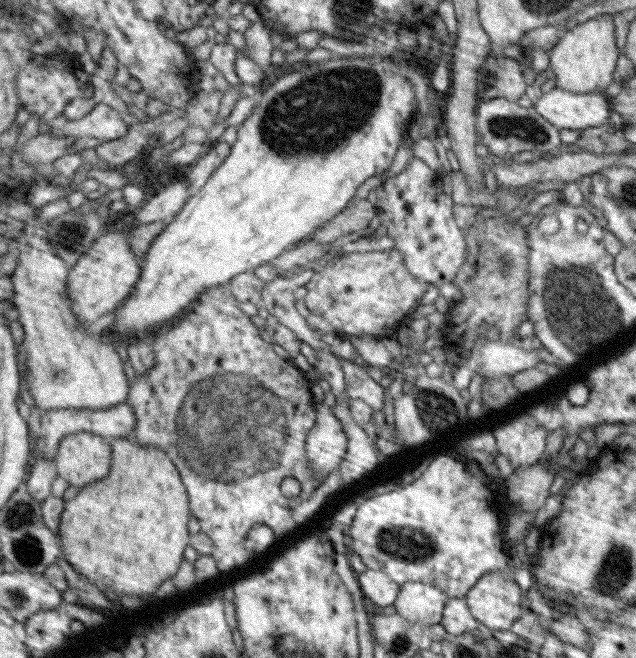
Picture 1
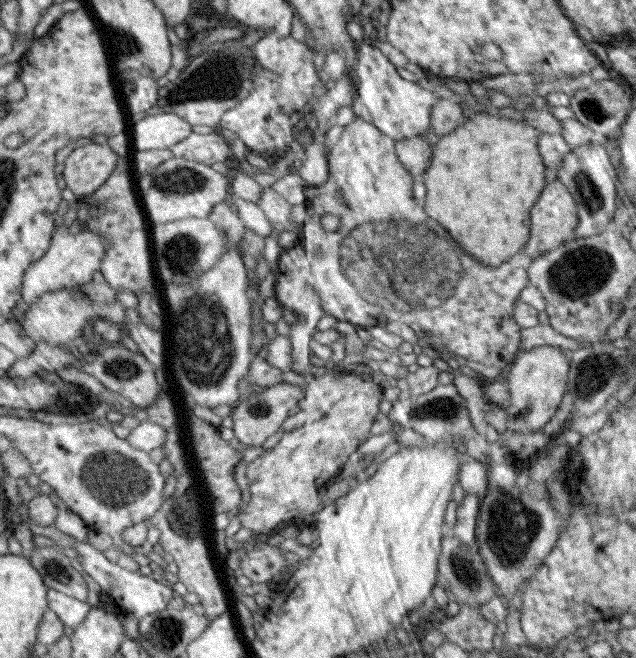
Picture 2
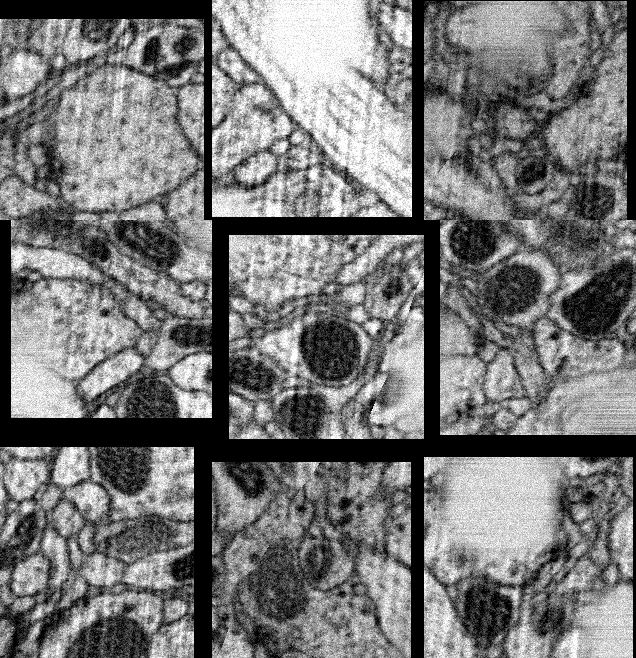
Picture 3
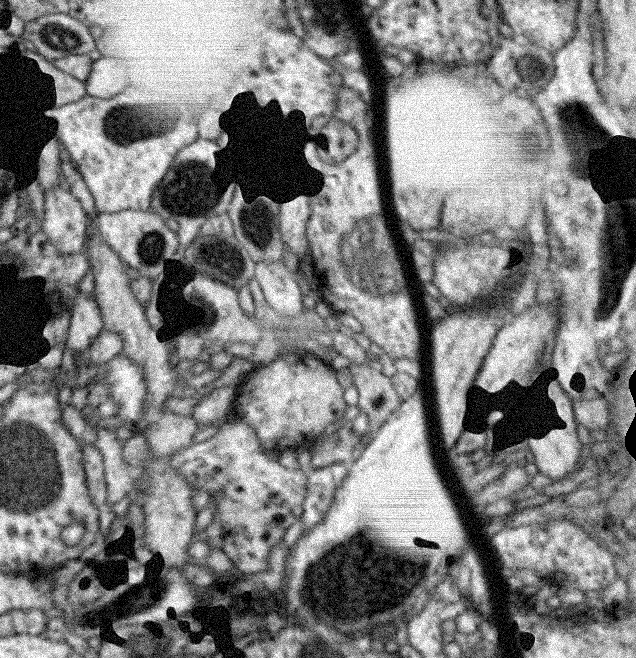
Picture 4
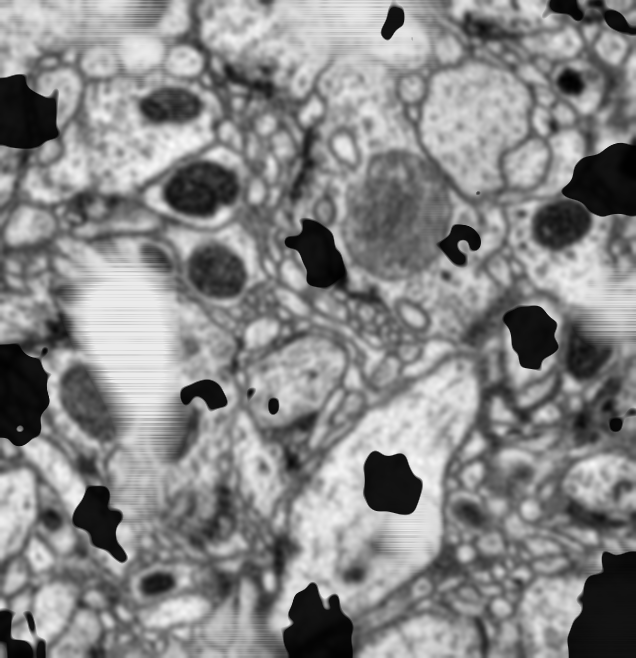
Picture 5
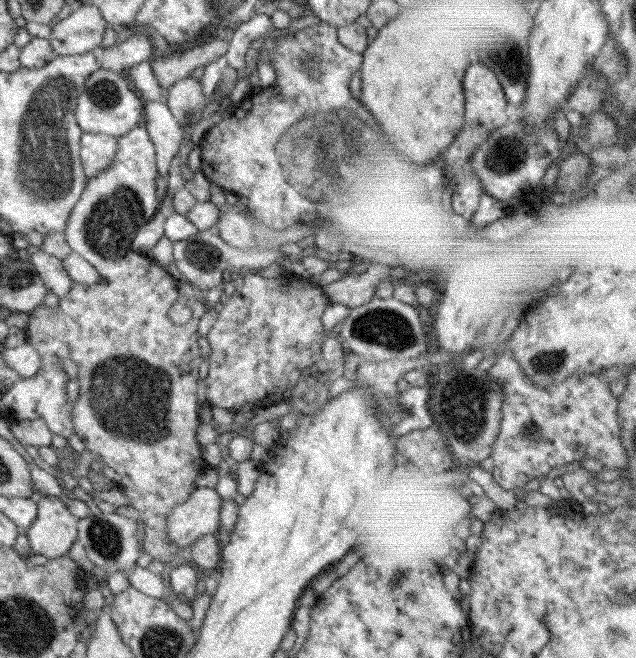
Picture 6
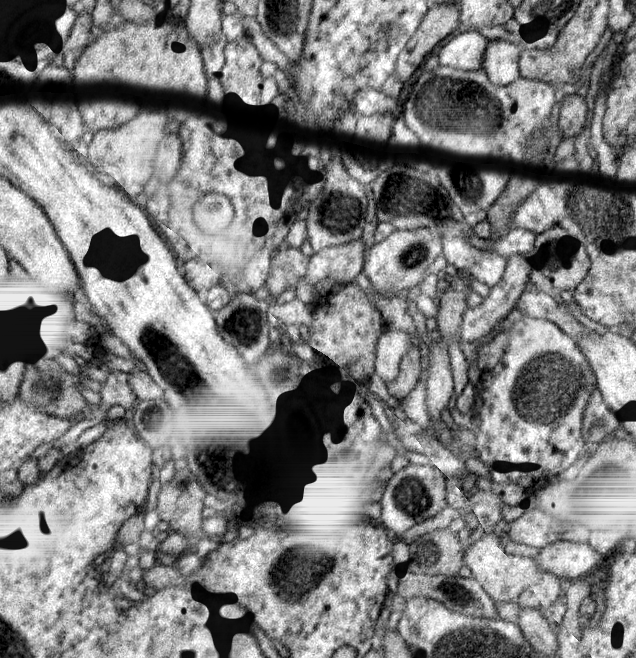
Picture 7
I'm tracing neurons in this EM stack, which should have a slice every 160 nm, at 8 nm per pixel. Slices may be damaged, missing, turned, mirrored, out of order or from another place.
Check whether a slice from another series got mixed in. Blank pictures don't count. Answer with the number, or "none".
none

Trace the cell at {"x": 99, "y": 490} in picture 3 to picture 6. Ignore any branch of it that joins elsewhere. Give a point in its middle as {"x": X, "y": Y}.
{"x": 83, "y": 31}

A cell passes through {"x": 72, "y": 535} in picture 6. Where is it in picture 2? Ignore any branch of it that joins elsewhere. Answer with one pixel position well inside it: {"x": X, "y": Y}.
{"x": 100, "y": 636}

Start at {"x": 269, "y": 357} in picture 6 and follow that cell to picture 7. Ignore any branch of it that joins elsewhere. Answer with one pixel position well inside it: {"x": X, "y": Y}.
{"x": 343, "y": 329}

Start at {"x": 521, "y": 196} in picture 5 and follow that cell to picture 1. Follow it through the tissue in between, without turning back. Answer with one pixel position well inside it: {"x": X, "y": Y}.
{"x": 117, "y": 422}

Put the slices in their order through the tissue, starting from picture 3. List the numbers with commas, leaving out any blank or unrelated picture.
3, 7, 4, 1, 5, 2, 6

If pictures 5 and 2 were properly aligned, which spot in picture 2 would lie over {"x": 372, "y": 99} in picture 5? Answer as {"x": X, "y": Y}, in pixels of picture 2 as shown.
{"x": 363, "y": 162}

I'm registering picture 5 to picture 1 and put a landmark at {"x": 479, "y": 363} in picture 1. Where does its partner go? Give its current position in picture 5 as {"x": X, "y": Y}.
{"x": 188, "y": 333}

